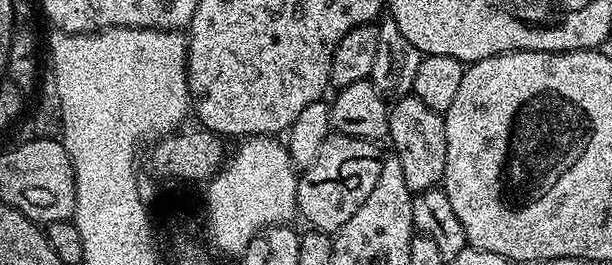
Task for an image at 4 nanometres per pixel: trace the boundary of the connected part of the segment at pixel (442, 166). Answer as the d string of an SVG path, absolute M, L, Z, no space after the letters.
M407 95L395 100L388 108L388 134L392 139L394 157L402 165L402 177L406 177L406 189L412 192L429 191L432 187L440 187L446 173L446 125L441 112L430 109L426 101L422 101L417 95Z

